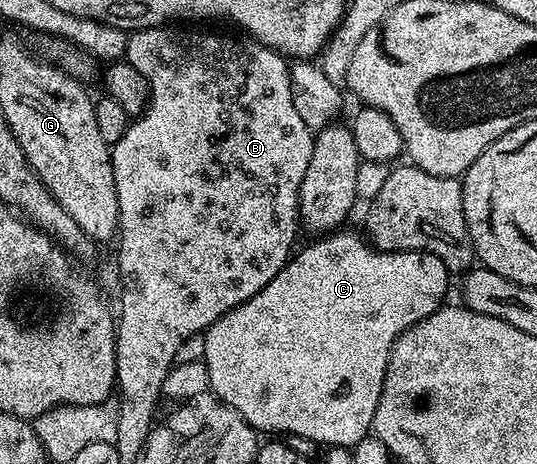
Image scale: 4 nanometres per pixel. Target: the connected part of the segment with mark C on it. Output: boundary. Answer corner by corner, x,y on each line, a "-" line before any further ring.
338,229
332,233
322,234
314,243
309,243
305,248
298,250
290,258
278,275
271,277
255,297
251,297
243,305
228,311
219,317
205,336
205,356
203,362
209,374
209,388
216,398
225,403
235,413
239,413
249,422
249,426
258,433
274,431
274,436
281,437
311,437
318,445
326,448
347,447
356,448
356,443
361,443
373,429
375,409
379,409
379,397
383,393
383,381
387,373
387,361
391,357
391,349
395,341
413,324
423,321
431,313
435,313
446,302
445,294
449,291
451,272
443,265
439,257
426,251
383,251
374,247
364,234
356,235
353,231

